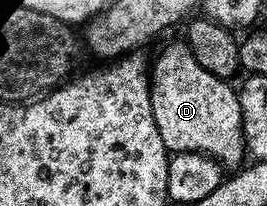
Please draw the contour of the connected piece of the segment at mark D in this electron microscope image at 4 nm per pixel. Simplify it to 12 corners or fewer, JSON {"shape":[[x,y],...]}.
{"shape":[[185,42],[152,63],[167,151],[247,158],[238,91]]}

